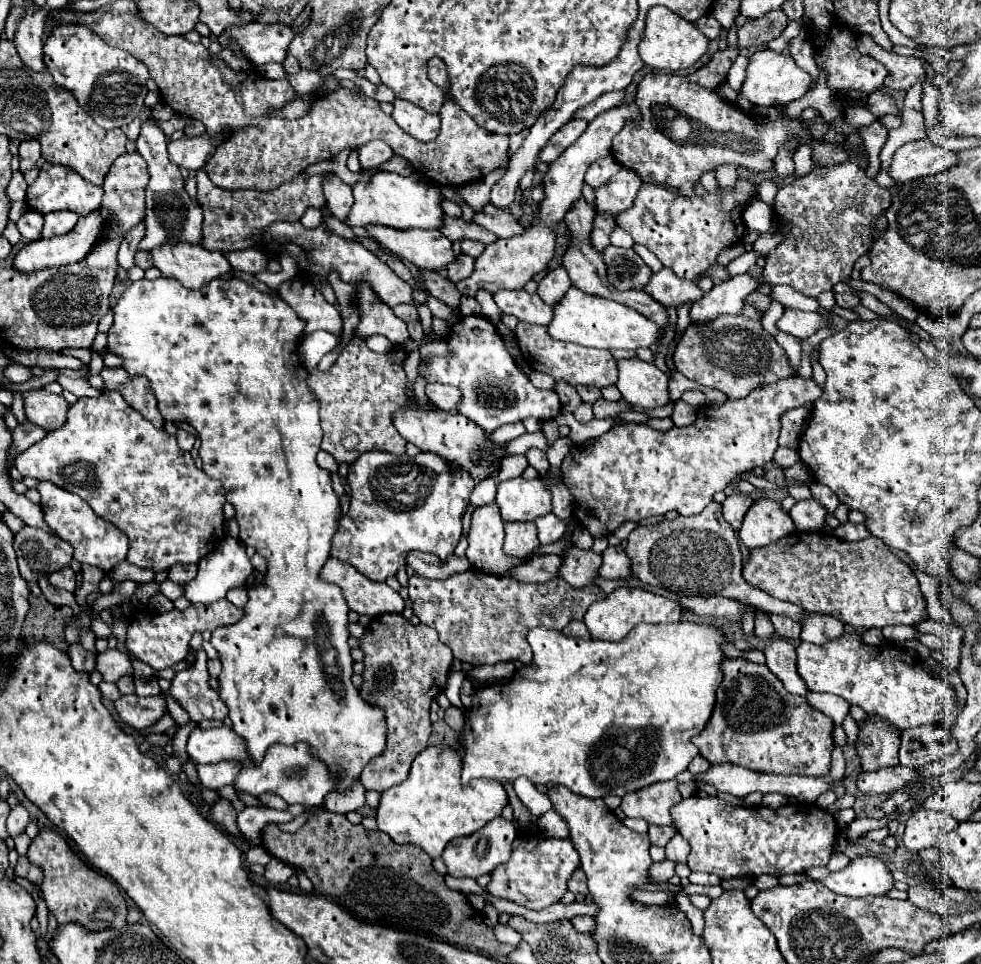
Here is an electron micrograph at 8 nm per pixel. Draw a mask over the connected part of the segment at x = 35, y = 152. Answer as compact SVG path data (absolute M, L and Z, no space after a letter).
M26 139L20 143L20 171L32 169L40 159L40 143L36 139Z

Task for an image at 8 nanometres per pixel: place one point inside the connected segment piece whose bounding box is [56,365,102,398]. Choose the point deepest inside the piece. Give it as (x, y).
(76, 382)

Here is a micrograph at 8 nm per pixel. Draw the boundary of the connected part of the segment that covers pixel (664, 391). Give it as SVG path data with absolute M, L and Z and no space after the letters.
M638 357L618 361L618 381L622 397L640 409L652 409L666 405L668 397L668 377L648 361Z

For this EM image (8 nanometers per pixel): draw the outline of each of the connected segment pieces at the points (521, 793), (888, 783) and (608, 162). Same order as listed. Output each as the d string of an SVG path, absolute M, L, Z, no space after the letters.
M518 777L518 779L514 781L514 791L516 791L518 799L520 799L536 817L540 817L540 815L544 815L546 811L552 809L552 803L550 803L548 795L540 793L540 791L530 783L530 779L526 779L526 777Z
M896 765L896 767L886 767L878 771L862 771L856 779L856 787L864 795L880 795L880 793L892 793L902 789L906 783L916 779L916 771Z
M608 155L606 159L598 159L590 165L590 169L586 171L586 183L592 187L592 189L598 189L602 187L606 181L610 181L612 175L616 175L620 171L620 163Z

